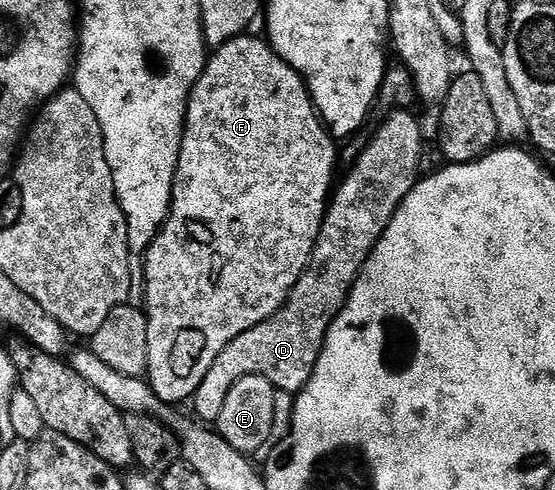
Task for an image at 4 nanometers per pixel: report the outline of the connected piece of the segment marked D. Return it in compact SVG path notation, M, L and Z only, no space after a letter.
M394 110L374 132L374 137L359 151L354 169L346 181L337 185L306 273L286 299L286 305L272 318L240 334L212 362L204 382L194 391L193 415L202 422L217 421L224 400L233 384L246 375L262 375L277 390L297 394L312 378L312 370L322 353L330 323L346 305L356 278L362 272L376 242L396 214L407 194L420 179L418 163L422 160L422 128L410 110Z

